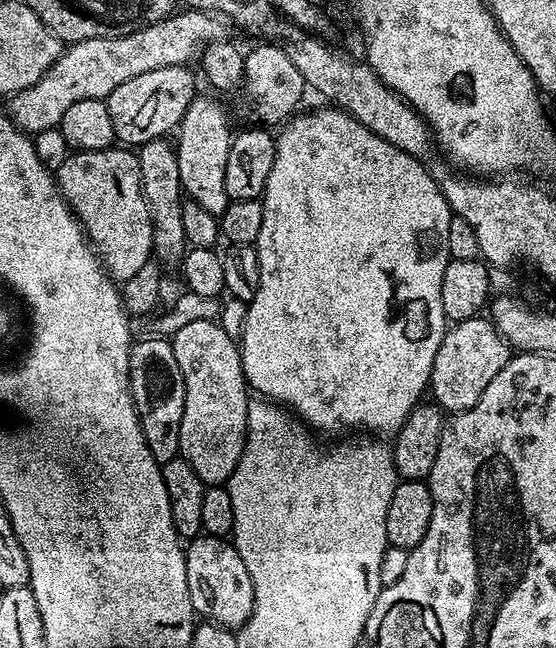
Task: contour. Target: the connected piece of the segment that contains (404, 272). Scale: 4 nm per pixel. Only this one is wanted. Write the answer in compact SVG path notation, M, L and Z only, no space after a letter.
M335 106L323 107L293 115L276 136L274 166L270 169L270 178L266 178L262 197L262 230L258 230L255 242L260 271L258 290L256 297L247 301L248 313L244 315L244 329L238 337L242 370L248 379L249 389L257 397L287 406L317 433L348 434L351 428L365 428L368 431L365 433L388 438L399 432L408 415L421 403L423 396L420 395L423 392L425 395L430 388L434 354L438 354L438 346L442 346L446 331L442 310L442 274L446 274L450 259L446 241L454 213L448 207L442 190L419 160L362 126L349 112Z

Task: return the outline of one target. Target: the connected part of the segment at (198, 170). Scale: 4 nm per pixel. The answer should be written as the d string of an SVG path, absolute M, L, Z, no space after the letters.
M200 94L190 102L175 137L177 140L174 140L179 177L187 199L198 202L202 210L210 210L217 218L230 202L226 194L226 158L230 154L233 135L233 129L228 129L228 116L223 106Z

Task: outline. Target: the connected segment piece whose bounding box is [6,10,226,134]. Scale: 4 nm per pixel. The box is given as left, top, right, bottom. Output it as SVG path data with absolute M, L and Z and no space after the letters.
M173 11L172 15L125 36L90 38L67 45L54 66L50 66L34 86L11 93L9 100L12 101L6 105L8 115L23 132L39 134L60 125L62 114L66 114L74 102L107 101L109 94L118 90L122 82L130 82L130 78L138 78L138 74L162 70L162 66L191 65L191 60L195 56L197 59L207 44L225 39L226 24L211 12L183 11Z

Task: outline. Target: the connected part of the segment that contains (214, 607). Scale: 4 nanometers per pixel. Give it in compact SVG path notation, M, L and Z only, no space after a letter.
M201 534L187 545L184 557L190 598L197 613L224 628L238 630L242 627L254 610L254 582L236 545L223 536Z

